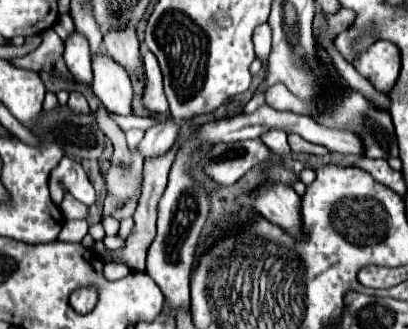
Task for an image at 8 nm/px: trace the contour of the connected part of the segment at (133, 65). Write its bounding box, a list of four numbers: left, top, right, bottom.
[103,32,141,72]

